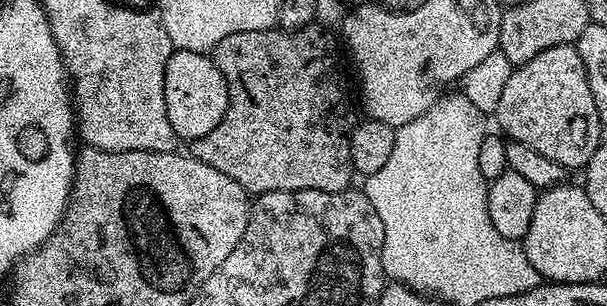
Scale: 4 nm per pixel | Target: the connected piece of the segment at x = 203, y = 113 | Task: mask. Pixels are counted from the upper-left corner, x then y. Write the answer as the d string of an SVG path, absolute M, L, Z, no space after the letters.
M173 49L166 64L164 91L166 116L180 140L201 138L218 128L228 107L228 80L222 76L222 72L208 54Z

